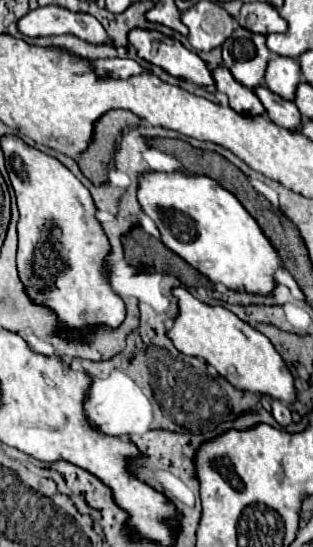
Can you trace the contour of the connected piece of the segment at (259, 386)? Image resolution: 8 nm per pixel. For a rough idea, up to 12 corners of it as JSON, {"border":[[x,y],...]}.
{"border":[[176,288],[168,336],[238,390],[296,402],[262,332]]}

